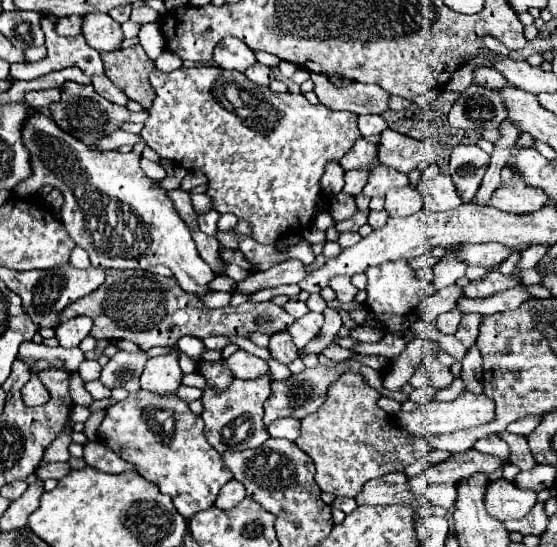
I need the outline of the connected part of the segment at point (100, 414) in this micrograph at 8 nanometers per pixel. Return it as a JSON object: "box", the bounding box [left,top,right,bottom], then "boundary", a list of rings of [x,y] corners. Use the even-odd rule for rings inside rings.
{"box":[84,410,105,442],"boundary":[[[98,410],[96,412],[91,413],[90,417],[85,422],[84,430],[86,430],[86,442],[95,441],[98,438],[98,428],[102,420],[104,419],[105,414],[105,410]]]}

